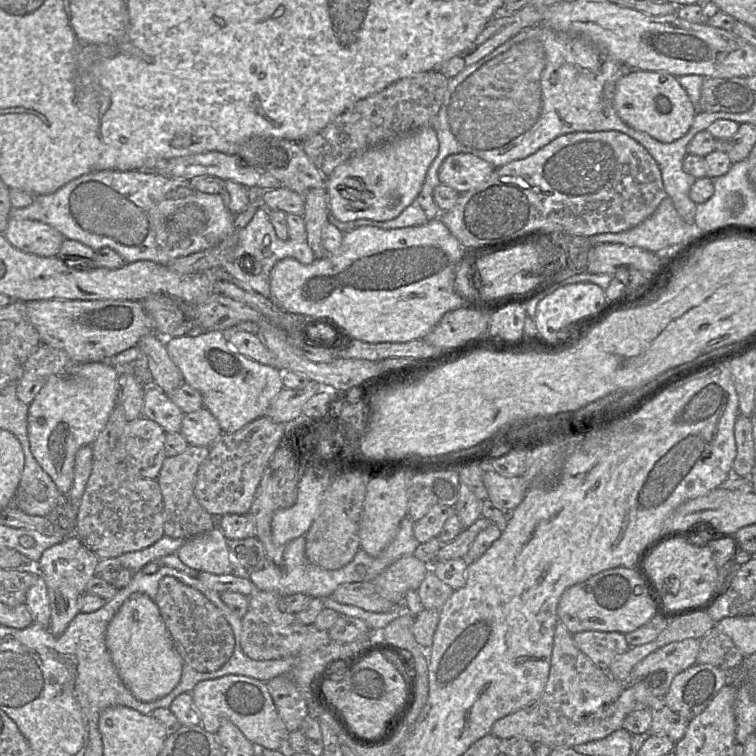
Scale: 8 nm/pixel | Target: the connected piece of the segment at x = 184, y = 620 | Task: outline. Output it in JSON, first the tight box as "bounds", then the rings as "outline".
{"bounds":[155,576,235,673],"outline":[[[173,576],[164,577],[155,598],[161,616],[183,662],[199,673],[220,669],[235,648],[233,630],[222,612],[198,590]]]}

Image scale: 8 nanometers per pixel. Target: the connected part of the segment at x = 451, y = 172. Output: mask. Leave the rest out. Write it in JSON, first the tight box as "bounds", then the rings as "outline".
{"bounds":[439,153,494,193],"outline":[[[455,153],[440,166],[439,180],[458,193],[466,193],[484,183],[494,170],[492,164],[471,153]]]}

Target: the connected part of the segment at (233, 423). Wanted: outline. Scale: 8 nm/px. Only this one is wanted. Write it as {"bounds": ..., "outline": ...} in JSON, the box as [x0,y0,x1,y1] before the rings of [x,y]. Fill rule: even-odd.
{"bounds":[165,331,284,433],"outline":[[[221,331],[167,338],[165,345],[170,358],[181,371],[184,382],[200,392],[204,407],[218,420],[223,433],[235,433],[253,420],[265,416],[269,405],[284,388],[279,369],[240,354],[229,345]]]}

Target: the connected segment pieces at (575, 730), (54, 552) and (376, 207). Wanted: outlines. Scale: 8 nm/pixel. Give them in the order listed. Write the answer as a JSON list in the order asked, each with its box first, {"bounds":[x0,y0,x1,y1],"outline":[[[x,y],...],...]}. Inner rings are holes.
[{"bounds":[491,621,700,749],"outline":[[[559,621],[543,695],[532,705],[497,720],[491,734],[502,739],[525,738],[551,749],[603,739],[621,729],[631,712],[645,708],[648,697],[664,698],[673,678],[697,663],[699,648],[700,640],[694,638],[667,644],[638,662],[627,680],[618,681],[578,649],[573,634]]]},{"bounds":[36,535,99,636],"outline":[[[70,535],[42,553],[36,569],[46,582],[51,608],[49,629],[54,636],[62,635],[80,612],[79,598],[86,593],[87,584],[95,575],[95,568],[99,561],[96,554],[75,535]]]},{"bounds":[327,126,438,222],"outline":[[[427,126],[354,155],[338,165],[327,178],[330,214],[342,222],[359,219],[388,221],[397,217],[420,193],[428,168],[438,151],[437,132],[433,126]]]}]

